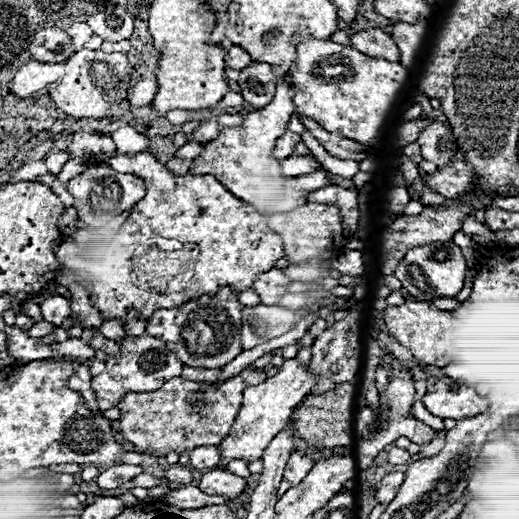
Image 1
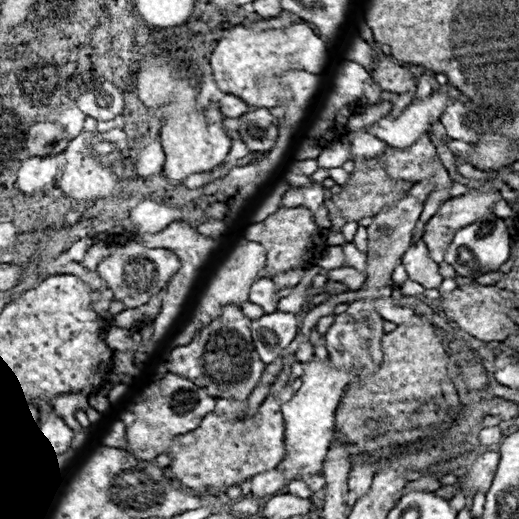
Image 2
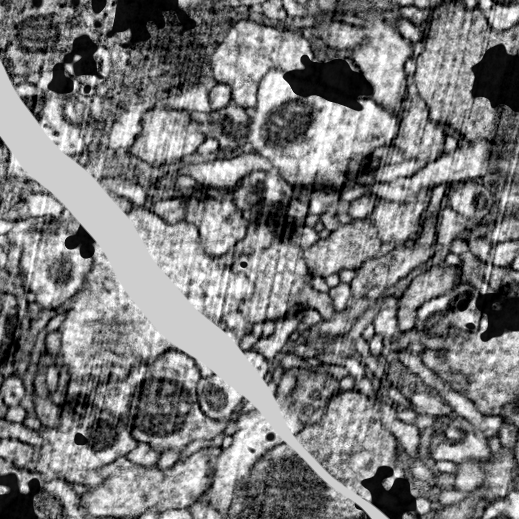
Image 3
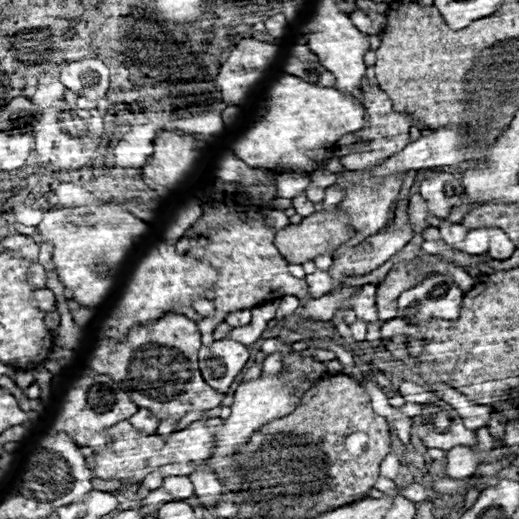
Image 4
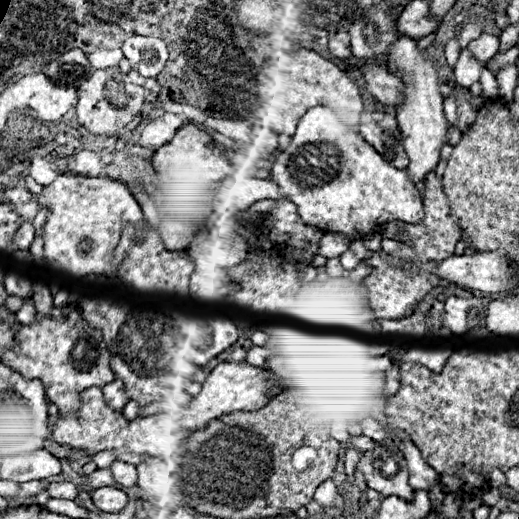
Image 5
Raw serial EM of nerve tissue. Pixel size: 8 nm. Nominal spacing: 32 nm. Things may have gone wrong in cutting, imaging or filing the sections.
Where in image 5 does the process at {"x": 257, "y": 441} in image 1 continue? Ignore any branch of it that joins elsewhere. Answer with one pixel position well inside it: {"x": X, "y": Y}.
{"x": 243, "y": 386}

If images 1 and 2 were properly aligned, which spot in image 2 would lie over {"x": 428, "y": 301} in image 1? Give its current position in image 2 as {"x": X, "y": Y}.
{"x": 478, "y": 279}

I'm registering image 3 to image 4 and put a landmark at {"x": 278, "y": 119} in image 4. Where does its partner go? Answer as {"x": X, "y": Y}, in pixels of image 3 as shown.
{"x": 317, "y": 134}

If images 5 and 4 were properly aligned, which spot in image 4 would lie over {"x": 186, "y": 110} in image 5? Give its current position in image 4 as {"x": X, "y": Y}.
{"x": 153, "y": 118}

